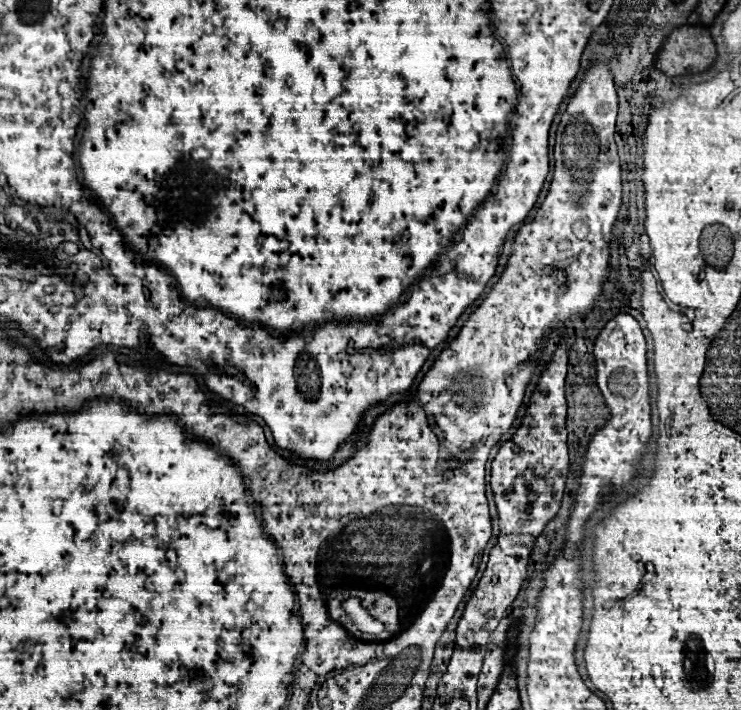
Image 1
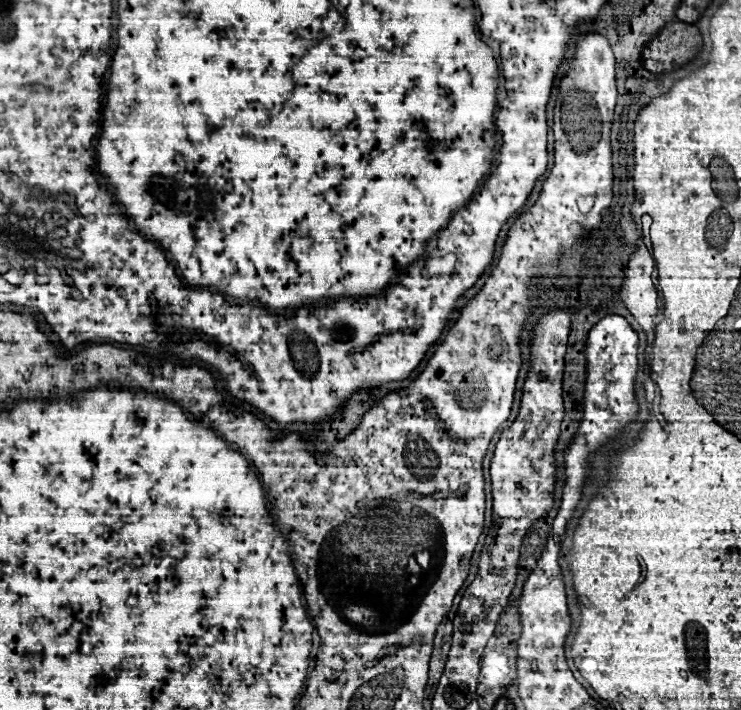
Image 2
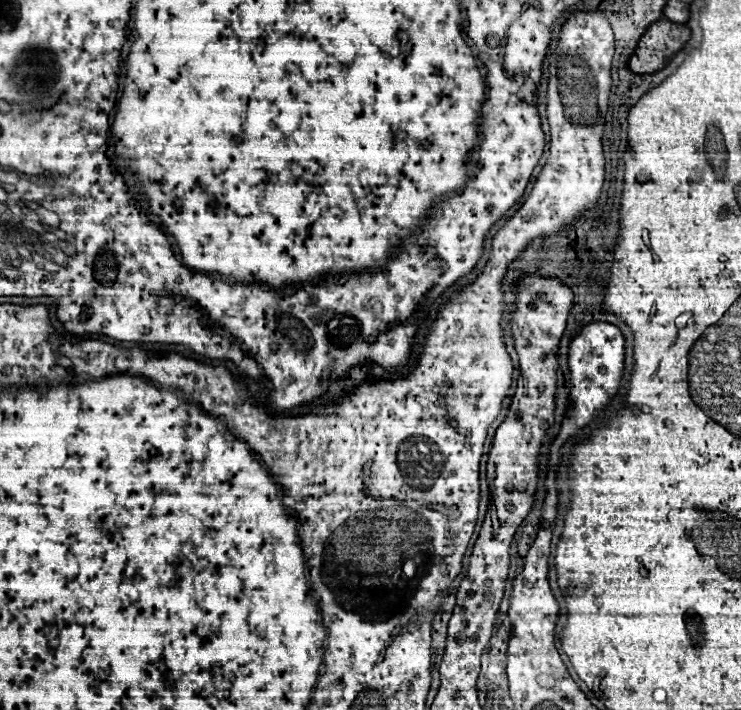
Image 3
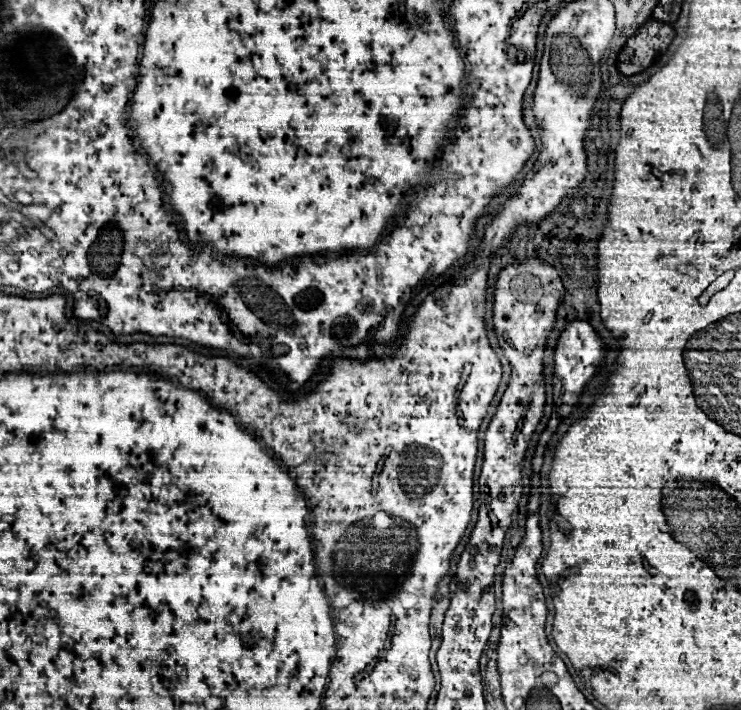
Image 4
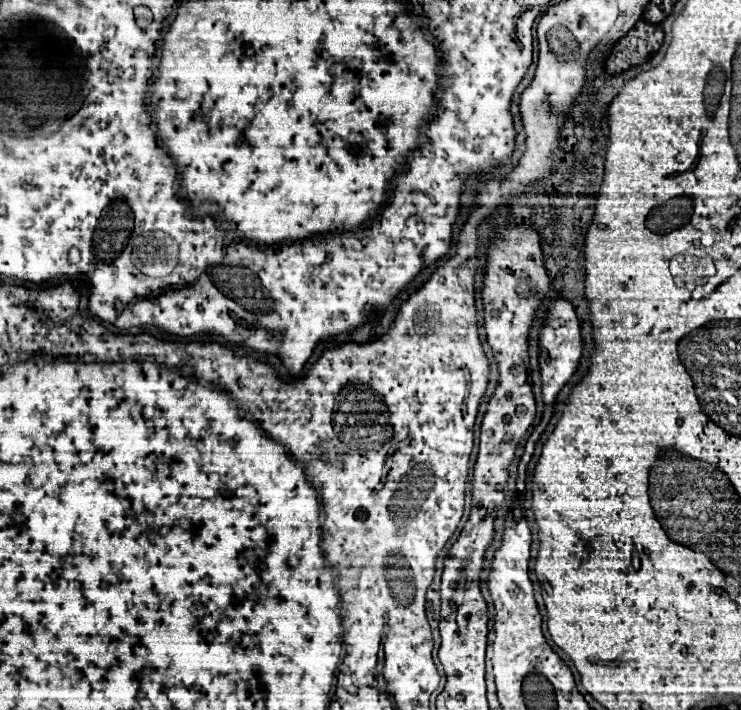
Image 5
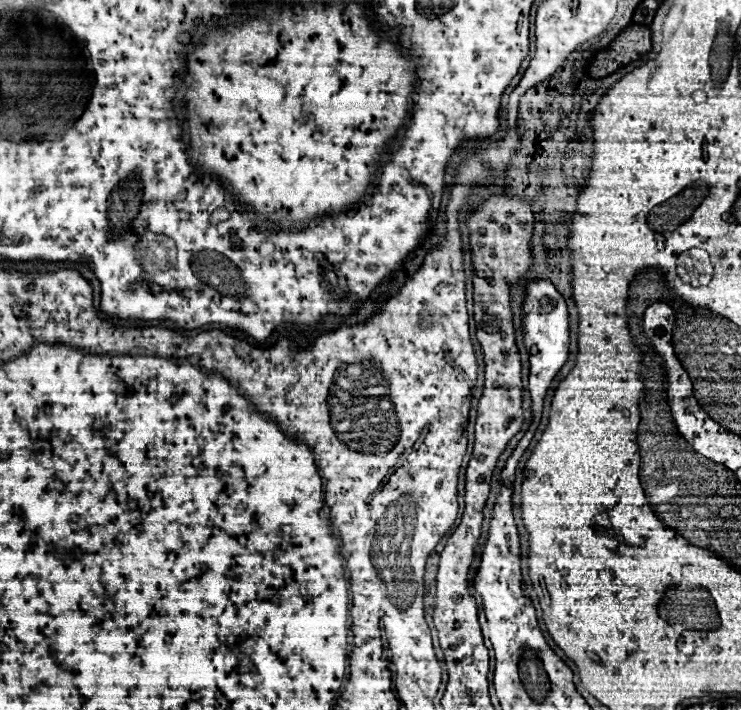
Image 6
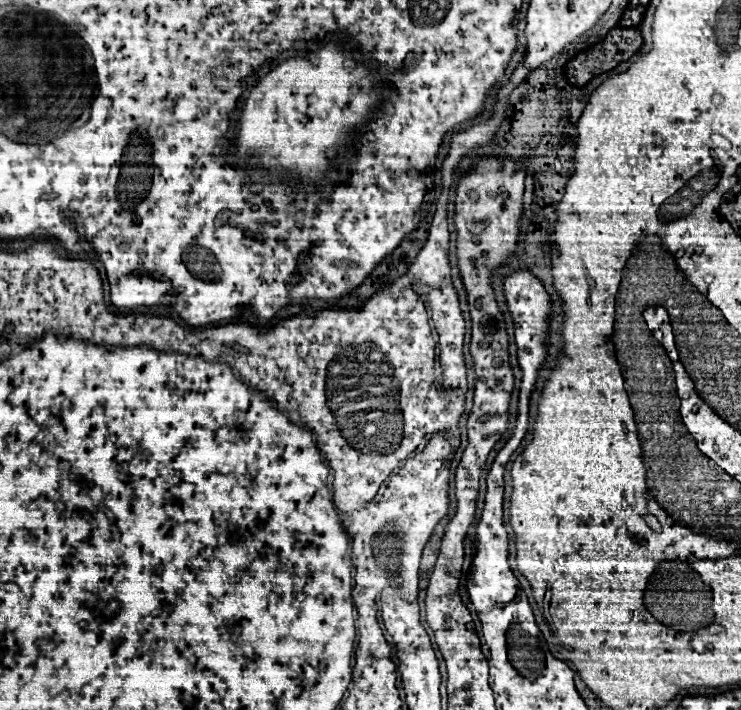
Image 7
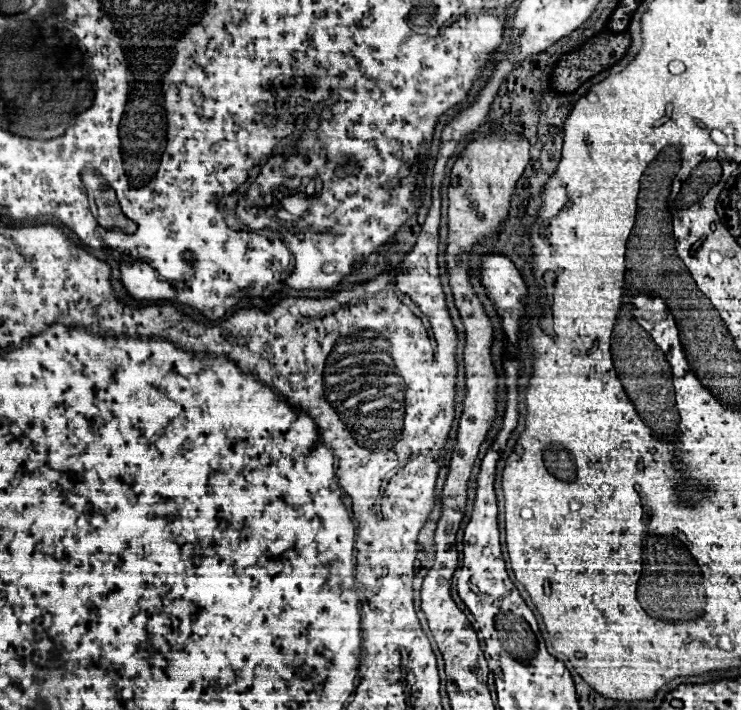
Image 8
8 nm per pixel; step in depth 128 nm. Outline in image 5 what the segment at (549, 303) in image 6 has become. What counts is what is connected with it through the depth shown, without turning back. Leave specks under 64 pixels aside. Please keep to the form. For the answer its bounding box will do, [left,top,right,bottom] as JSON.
[517,300,584,495]

